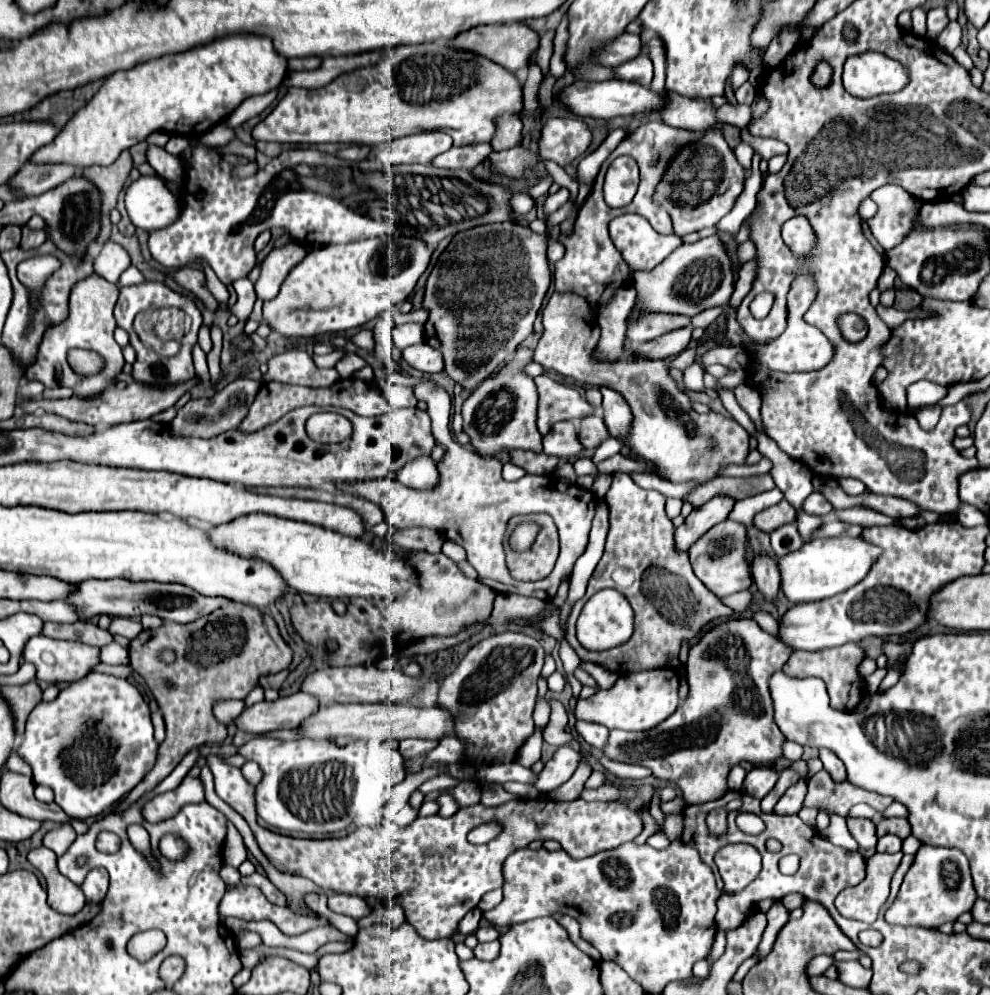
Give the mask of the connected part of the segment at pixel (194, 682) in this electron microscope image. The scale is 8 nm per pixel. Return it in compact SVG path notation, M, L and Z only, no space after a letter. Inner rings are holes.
M230 603L230 605L206 615L198 621L188 623L188 625L178 625L174 621L166 621L166 627L142 631L136 639L132 639L130 665L146 681L146 685L150 687L150 691L154 693L154 697L160 705L160 711L166 721L166 739L158 747L158 759L156 759L154 769L138 783L138 787L130 795L126 795L118 803L118 807L114 811L126 809L128 805L136 803L144 793L152 791L164 777L168 777L174 771L174 767L182 761L182 757L190 749L194 749L202 743L220 743L226 739L226 727L222 723L218 723L212 713L212 705L216 699L222 699L222 697L224 699L244 699L262 675L274 675L274 673L286 669L290 663L292 663L292 651L280 637L278 629L274 629L274 639L272 639L268 633L266 621L264 621L264 613L260 613L256 607L244 605L244 603ZM166 649L176 653L176 659L172 663L164 663L158 657L160 651L166 651ZM164 681L170 681L174 685L166 687Z

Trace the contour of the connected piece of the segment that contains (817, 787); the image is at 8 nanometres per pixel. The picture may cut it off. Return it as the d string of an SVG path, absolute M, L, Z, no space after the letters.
M822 769L808 781L808 793L804 799L804 807L812 807L816 811L826 811L826 813L846 817L848 811L858 803L866 803L878 813L882 813L892 801L894 801L892 797L884 797L874 791L856 787L848 779L838 783Z

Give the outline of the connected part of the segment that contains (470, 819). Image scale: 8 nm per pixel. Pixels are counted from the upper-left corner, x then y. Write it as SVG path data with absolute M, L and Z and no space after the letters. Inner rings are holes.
M518 799L508 801L502 805L486 807L482 803L468 805L458 809L452 817L418 817L406 827L400 827L386 837L378 835L378 841L372 845L364 845L364 829L358 829L346 837L340 839L298 839L298 837L286 837L280 833L274 833L266 827L252 827L254 837L262 853L268 857L268 861L282 873L290 875L302 875L306 879L312 879L320 889L324 891L336 891L346 895L356 895L362 899L384 899L394 905L400 905L406 913L406 921L414 925L414 929L424 939L440 939L440 937L452 937L458 933L458 923L462 917L472 911L484 893L492 889L502 887L502 863L504 859L518 851L520 847L528 847L534 839L554 839L562 845L562 849L572 859L584 859L590 855L596 855L604 849L614 849L626 841L634 841L642 833L642 819L638 813L630 811L624 803L618 801L594 801L588 803L584 799L574 801L552 801L552 799ZM488 821L500 821L504 831L486 845L470 845L466 841L466 835L470 829L488 823Z

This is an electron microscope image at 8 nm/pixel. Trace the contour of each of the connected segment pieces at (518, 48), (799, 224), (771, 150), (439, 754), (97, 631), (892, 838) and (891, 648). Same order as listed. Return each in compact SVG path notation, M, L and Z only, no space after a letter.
M502 23L502 25L478 25L478 27L472 27L468 31L462 31L460 35L456 35L450 41L450 45L456 49L472 51L472 53L486 57L486 59L494 59L494 63L516 73L518 69L528 67L530 57L538 49L538 39L540 39L538 33L534 33L532 29L528 29L522 23Z
M802 215L786 221L782 225L782 239L788 243L788 247L798 255L808 255L814 247L814 231L810 231L810 223L802 219Z
M740 129L740 141L748 143L762 159L770 159L774 155L786 155L786 145L778 139L764 139L764 137L754 137L750 133L746 133L744 129Z
M446 735L438 741L438 745L430 751L426 757L426 767L430 767L434 761L438 763L456 763L462 759L462 741L456 739L454 735Z
M76 621L72 625L66 623L44 623L42 635L54 637L54 639L66 639L66 641L82 641L88 645L104 647L112 643L112 635L98 625L92 625L88 621Z
M884 835L878 839L878 845L876 845L876 851L880 853L898 853L902 847L902 839L896 837L896 835Z
M884 643L884 653L888 655L888 665L892 665L900 655L908 655L912 651L910 643Z

